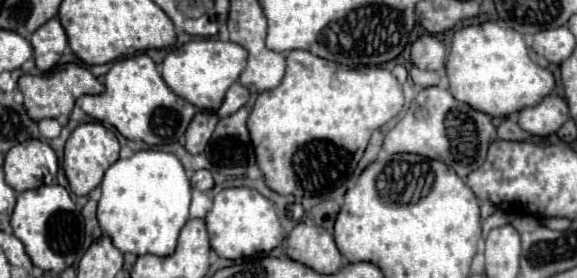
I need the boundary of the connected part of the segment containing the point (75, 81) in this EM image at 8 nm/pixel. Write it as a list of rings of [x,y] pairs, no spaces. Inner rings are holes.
[[[75,63],[57,65],[43,75],[21,75],[19,89],[25,95],[25,109],[33,121],[51,117],[51,119],[57,119],[61,125],[67,125],[77,97],[81,97],[85,93],[99,95],[105,91],[105,87],[95,79],[95,75],[89,69]]]

